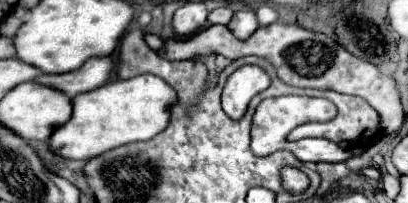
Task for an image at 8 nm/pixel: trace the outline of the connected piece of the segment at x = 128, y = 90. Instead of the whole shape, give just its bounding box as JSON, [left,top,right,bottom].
[49,74,175,160]

